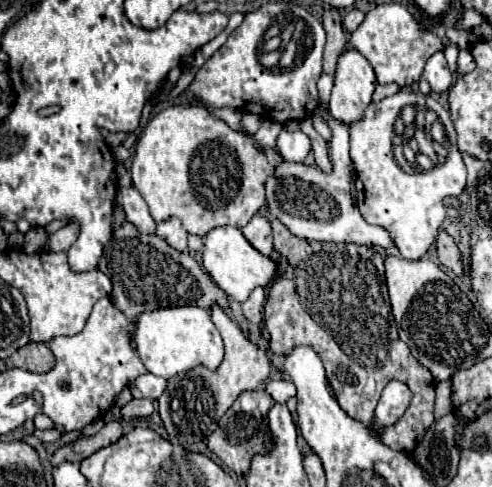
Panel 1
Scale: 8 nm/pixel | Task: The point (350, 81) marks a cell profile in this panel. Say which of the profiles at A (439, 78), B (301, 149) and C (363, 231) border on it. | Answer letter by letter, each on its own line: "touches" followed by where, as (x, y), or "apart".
A: apart
B: apart
C: touches (338, 119)

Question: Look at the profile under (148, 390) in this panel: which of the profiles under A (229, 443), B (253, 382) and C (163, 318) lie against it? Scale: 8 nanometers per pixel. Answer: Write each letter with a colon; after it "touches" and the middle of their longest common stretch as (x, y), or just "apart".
A: apart
B: touches (162, 391)
C: touches (157, 375)

